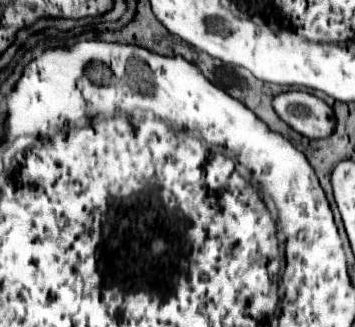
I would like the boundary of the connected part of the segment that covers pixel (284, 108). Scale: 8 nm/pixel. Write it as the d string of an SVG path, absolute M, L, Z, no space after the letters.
M281 93L273 99L273 107L289 127L309 139L325 139L335 133L337 119L333 107L311 93Z

